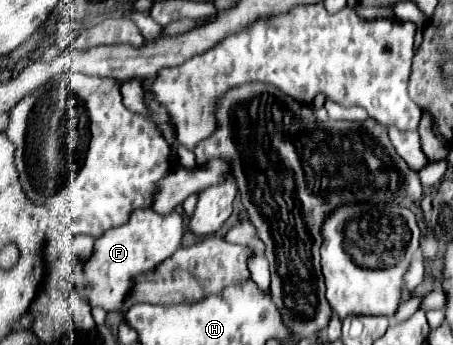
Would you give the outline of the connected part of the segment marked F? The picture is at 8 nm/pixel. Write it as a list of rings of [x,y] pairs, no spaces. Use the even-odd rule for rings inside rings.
[[[137,209],[125,225],[109,229],[95,241],[89,259],[81,267],[85,277],[85,289],[79,289],[81,297],[91,307],[103,307],[107,311],[117,309],[125,295],[129,293],[129,289],[133,287],[131,279],[149,269],[155,269],[161,261],[171,257],[179,247],[181,235],[183,235],[181,215],[177,213],[157,215],[153,213],[153,209]]]

